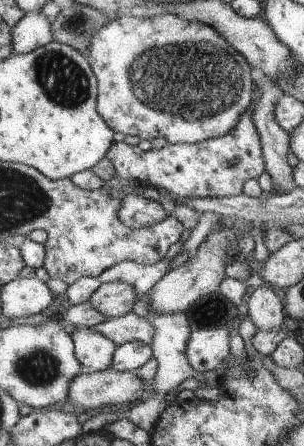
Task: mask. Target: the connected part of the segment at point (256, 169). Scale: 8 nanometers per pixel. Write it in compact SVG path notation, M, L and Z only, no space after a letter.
M256 91L252 97L249 111L241 117L240 124L233 131L217 139L207 139L193 145L183 143L167 144L162 149L143 151L141 147L129 143L113 145L107 158L117 167L121 178L137 180L144 187L163 187L179 197L189 199L204 199L207 197L236 197L244 188L248 180L256 179L265 171L265 161L260 143L259 131L253 123L253 109L255 109Z

